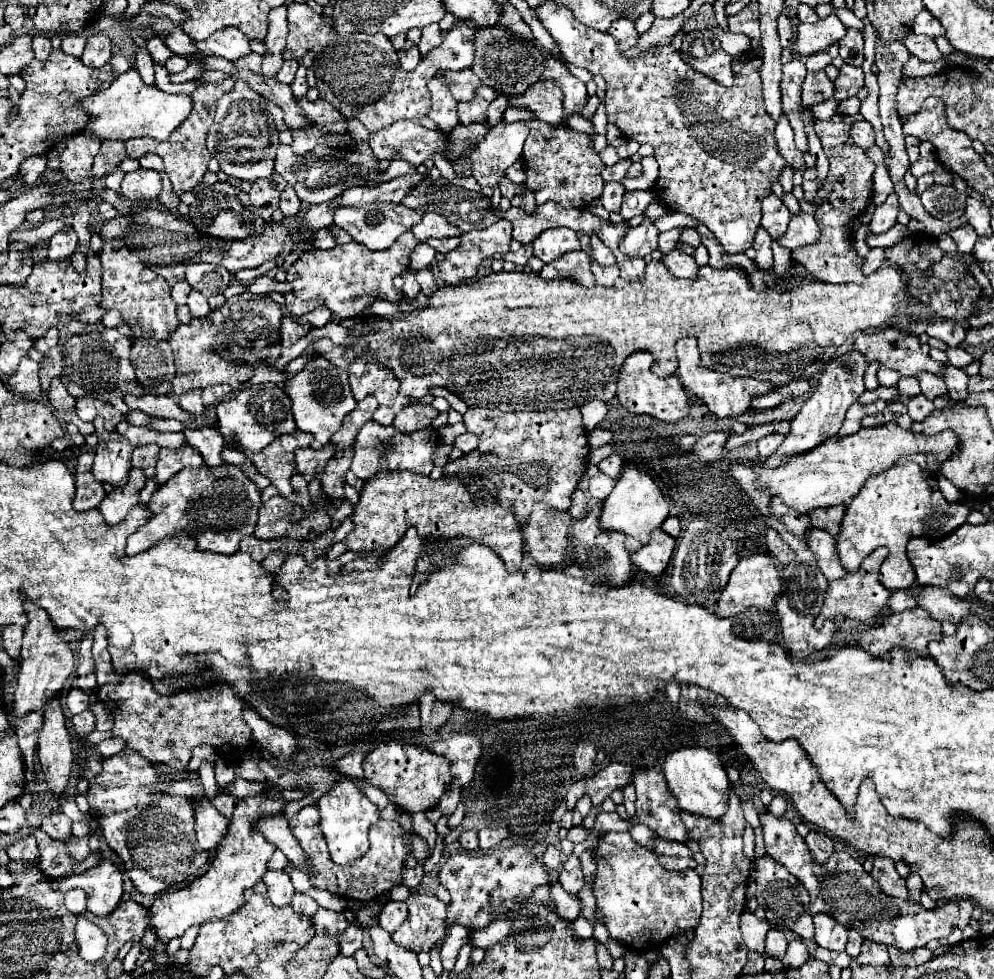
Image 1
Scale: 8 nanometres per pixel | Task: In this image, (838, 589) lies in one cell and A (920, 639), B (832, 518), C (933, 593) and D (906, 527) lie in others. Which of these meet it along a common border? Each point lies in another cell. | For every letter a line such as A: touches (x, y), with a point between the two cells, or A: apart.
A: touches (875, 622)
B: apart
C: apart
D: touches (879, 568)

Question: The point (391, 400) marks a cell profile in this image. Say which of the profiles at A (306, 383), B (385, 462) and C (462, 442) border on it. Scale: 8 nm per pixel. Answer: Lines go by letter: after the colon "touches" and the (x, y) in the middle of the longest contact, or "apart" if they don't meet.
A: touches (349, 386)
B: touches (381, 423)
C: apart

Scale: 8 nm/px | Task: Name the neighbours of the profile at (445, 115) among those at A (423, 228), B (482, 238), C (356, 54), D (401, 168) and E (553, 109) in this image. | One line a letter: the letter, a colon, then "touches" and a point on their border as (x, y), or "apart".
A: apart
B: apart
C: touches (429, 93)
D: apart
E: apart

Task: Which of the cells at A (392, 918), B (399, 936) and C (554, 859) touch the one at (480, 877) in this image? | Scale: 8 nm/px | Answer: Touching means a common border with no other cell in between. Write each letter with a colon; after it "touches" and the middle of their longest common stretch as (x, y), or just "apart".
A: apart
B: touches (445, 918)
C: touches (543, 863)

